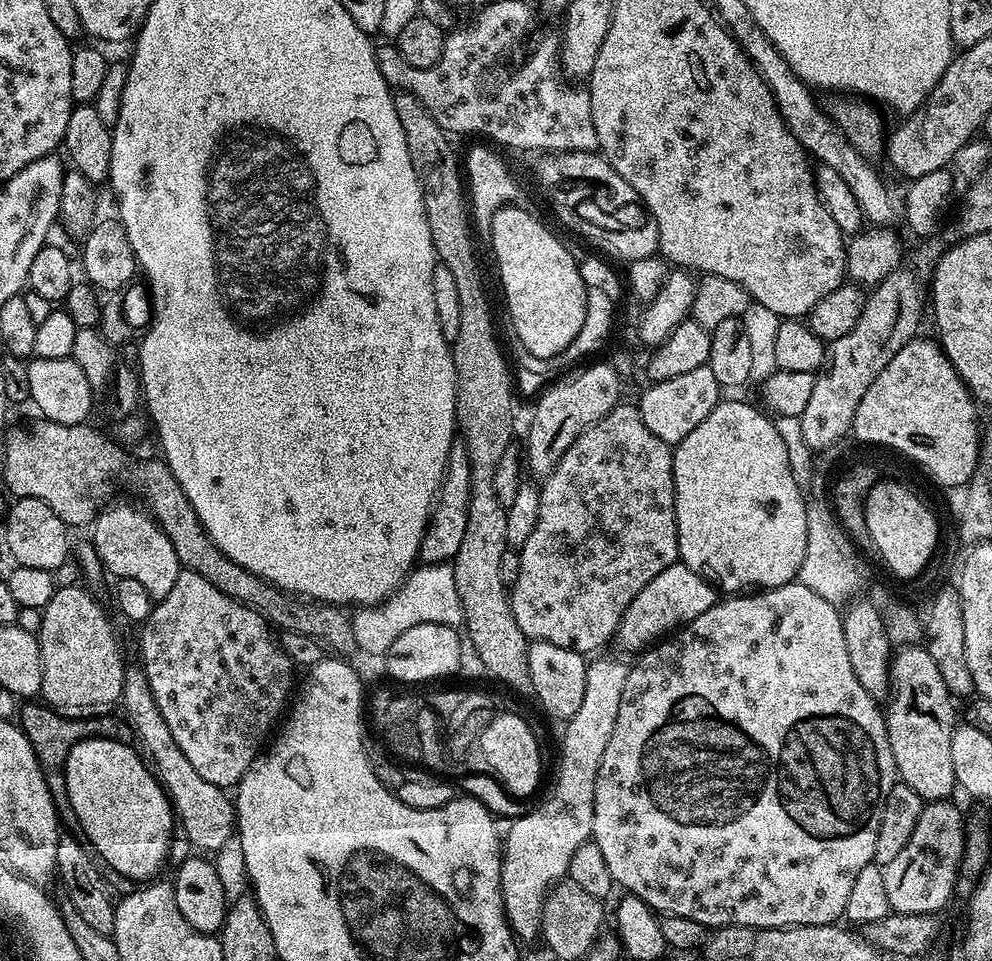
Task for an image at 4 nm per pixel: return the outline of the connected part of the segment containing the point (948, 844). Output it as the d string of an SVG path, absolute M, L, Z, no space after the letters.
M951 799L925 803L922 818L914 826L914 834L894 862L883 865L886 878L886 898L893 912L906 914L936 914L948 904L956 888L956 871L964 863L964 816L952 805Z

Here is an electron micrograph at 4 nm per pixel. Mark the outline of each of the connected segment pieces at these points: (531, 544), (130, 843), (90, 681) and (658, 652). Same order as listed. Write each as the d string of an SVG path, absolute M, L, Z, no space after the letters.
M627 402L617 404L615 408L610 410L610 414L606 414L601 420L590 425L573 442L570 450L566 450L566 454L562 454L558 466L539 485L538 522L534 526L534 534L530 534L530 538L526 538L524 547L519 549L518 582L510 585L512 613L518 622L518 627L522 629L522 634L526 634L529 641L554 642L554 646L562 646L562 650L574 650L581 654L599 653L603 649L600 647L615 632L617 635L621 631L626 610L630 606L630 602L634 602L634 598L638 598L642 586L646 586L646 582L658 578L658 574L662 574L662 570L666 570L666 566L679 561L680 551L678 550L676 491L674 490L672 454L673 449L669 444L662 442L662 438L658 438L658 434L650 434L650 426L646 426L646 422L642 422L639 407L632 405L631 408Z
M83 740L70 750L64 767L64 781L70 806L80 823L80 832L90 845L91 851L101 861L104 859L118 875L140 880L136 882L144 882L155 877L152 875L163 866L164 859L168 856L168 847L172 844L174 809L167 792L160 787L160 781L156 779L153 769L145 763L142 756L140 761L139 755L141 756L141 753L135 747L120 744L116 740Z
M57 587L54 598L42 609L38 633L42 654L40 696L48 707L64 716L107 716L121 703L126 663L112 629L108 612L84 589Z
M799 582L783 584L781 588L770 588L761 591L760 596L752 594L736 594L731 598L721 599L706 614L698 614L688 624L683 625L675 634L661 639L655 646L649 647L644 656L628 669L626 686L622 690L622 706L618 706L618 722L614 722L614 734L610 742L606 742L606 754L602 754L602 766L598 766L598 778L594 782L594 826L591 839L602 850L606 857L606 867L610 870L613 881L620 884L625 893L632 893L649 905L657 914L667 916L681 916L702 923L708 930L723 928L729 924L750 926L751 928L794 928L798 924L818 926L819 924L835 924L844 916L846 902L850 899L850 890L854 886L854 878L858 878L862 866L874 861L874 842L878 842L878 826L882 822L882 814L878 810L886 802L886 794L898 783L894 754L890 750L888 741L888 726L885 713L881 705L872 699L858 678L854 678L854 670L850 666L850 654L846 654L846 634L842 612L837 605L826 598L818 598L814 590L806 590Z

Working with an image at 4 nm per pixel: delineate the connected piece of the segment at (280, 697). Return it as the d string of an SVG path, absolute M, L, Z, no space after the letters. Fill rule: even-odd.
M187 570L178 574L170 594L155 601L141 628L144 629L140 632L139 663L154 694L154 702L162 718L166 718L170 734L174 734L174 742L178 742L178 750L186 754L190 766L194 766L206 782L214 782L214 786L225 790L239 785L248 767L261 755L260 743L269 739L272 723L281 719L289 703L288 691L292 688L294 671L292 659L279 648L269 625L258 613L210 586L202 574Z

